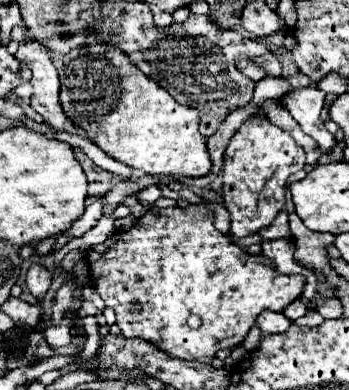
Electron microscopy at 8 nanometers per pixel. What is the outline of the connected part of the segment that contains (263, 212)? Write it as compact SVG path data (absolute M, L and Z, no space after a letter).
M264 114L248 118L230 138L224 152L224 206L230 212L230 238L238 240L260 232L284 210L284 190L290 174L306 164L304 150L290 134L274 126Z

